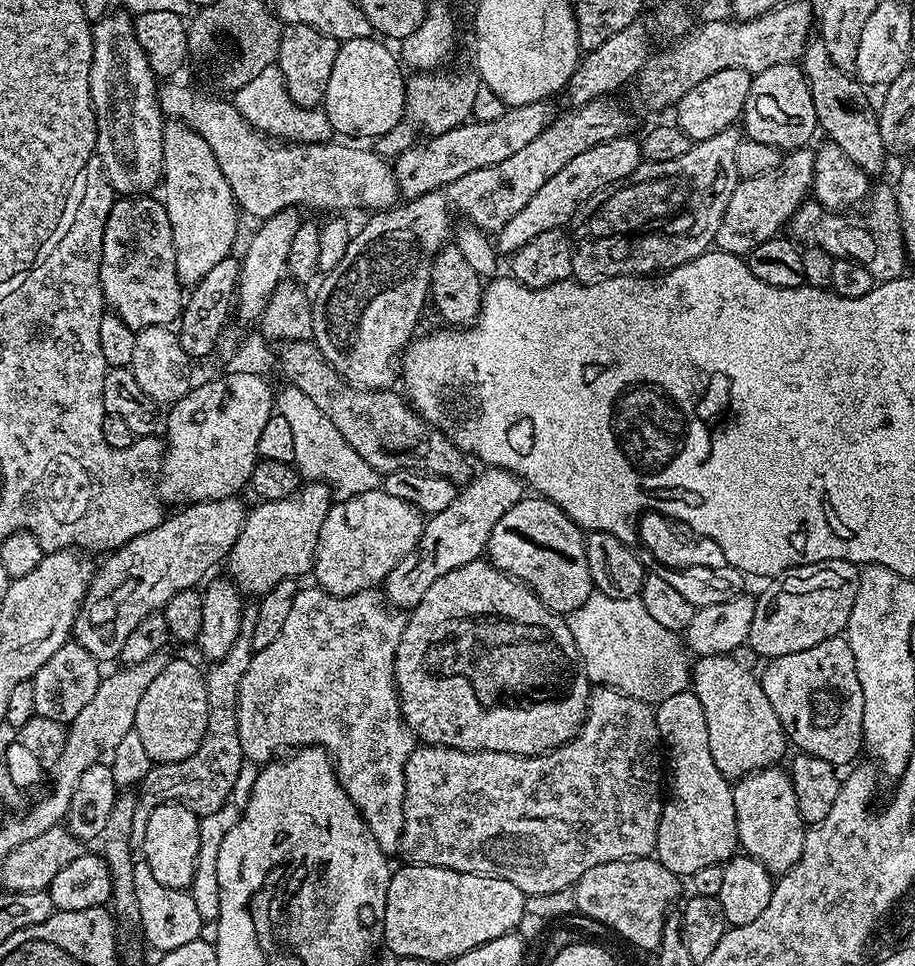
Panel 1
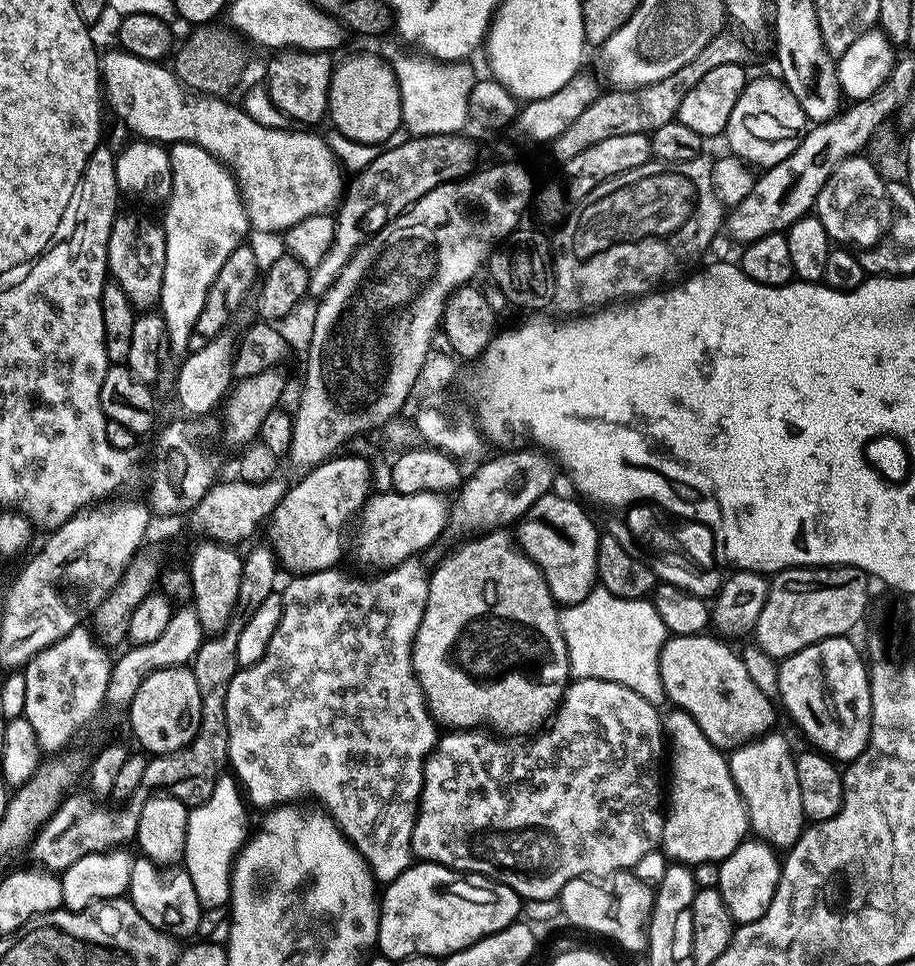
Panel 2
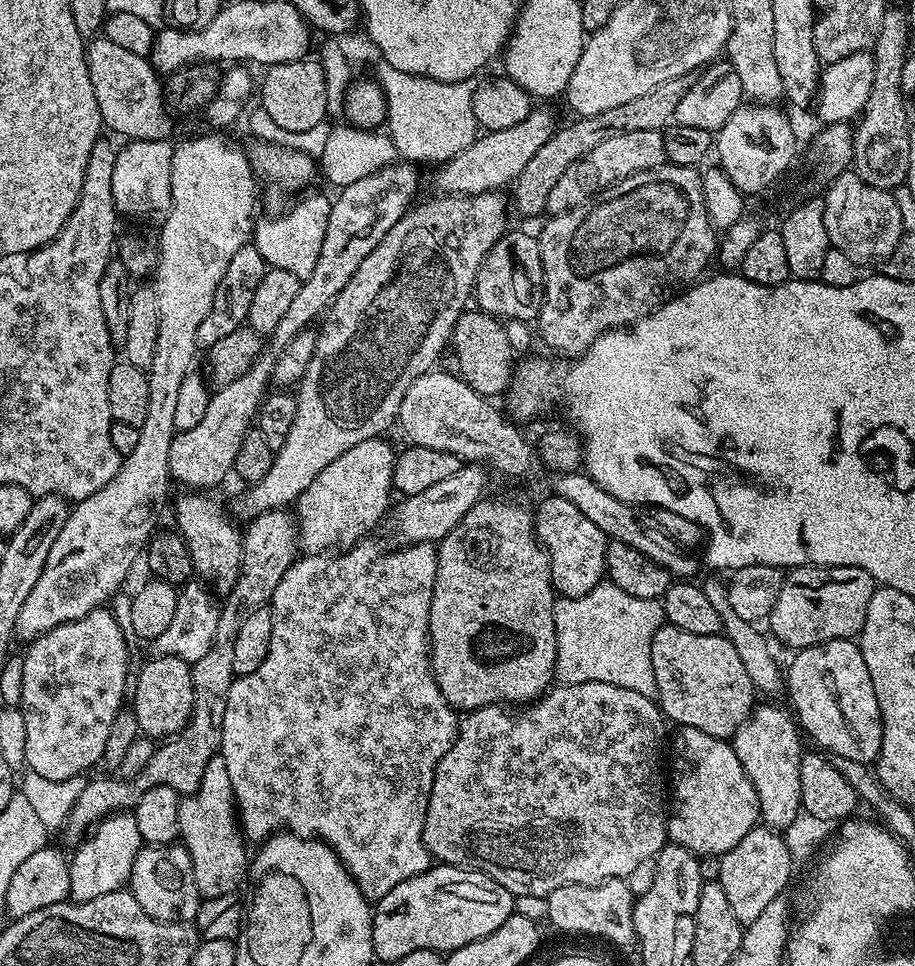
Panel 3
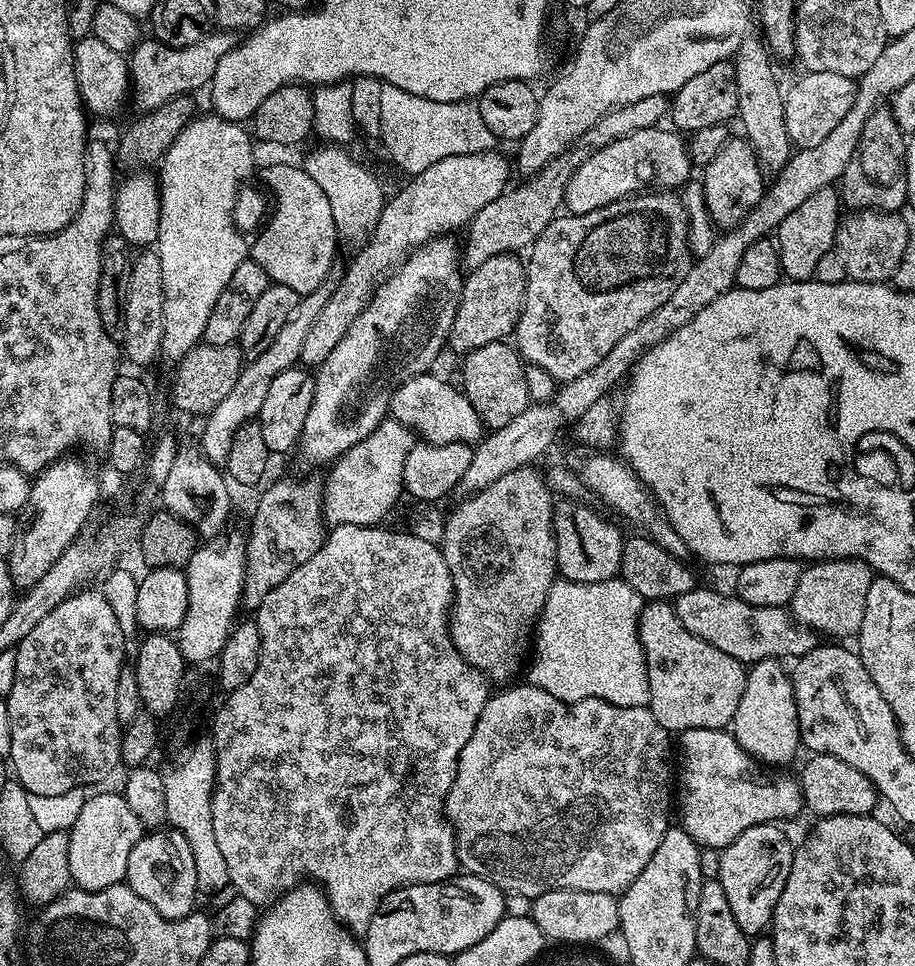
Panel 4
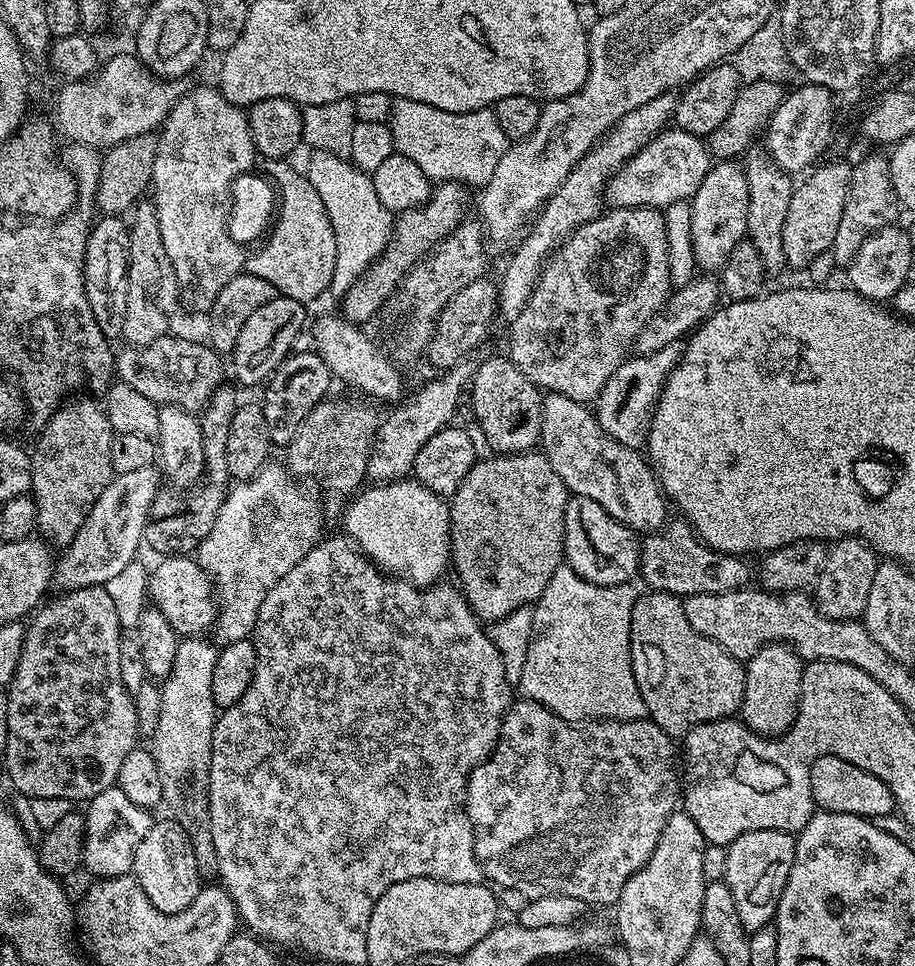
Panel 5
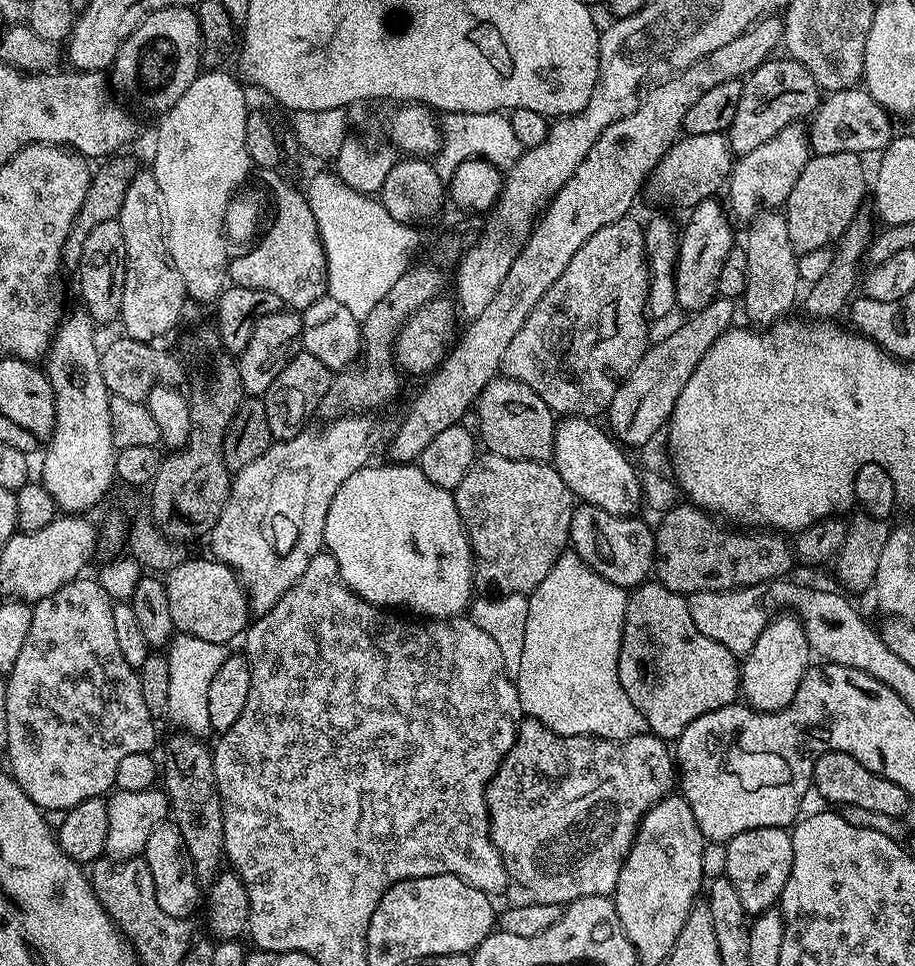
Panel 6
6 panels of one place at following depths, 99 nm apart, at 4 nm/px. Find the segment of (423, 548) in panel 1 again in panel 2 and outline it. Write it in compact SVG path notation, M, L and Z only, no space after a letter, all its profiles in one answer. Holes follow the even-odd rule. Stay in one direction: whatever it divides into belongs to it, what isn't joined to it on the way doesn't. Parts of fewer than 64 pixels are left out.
M539 450L520 451L501 451L496 454L500 456L478 465L473 470L472 477L469 480L467 477L461 483L454 496L456 501L451 501L450 504L446 529L449 537L452 535L456 542L460 542L465 538L475 538L485 532L507 529L515 525L521 516L526 515L530 506L538 502L538 498L547 496L553 491L553 461Z

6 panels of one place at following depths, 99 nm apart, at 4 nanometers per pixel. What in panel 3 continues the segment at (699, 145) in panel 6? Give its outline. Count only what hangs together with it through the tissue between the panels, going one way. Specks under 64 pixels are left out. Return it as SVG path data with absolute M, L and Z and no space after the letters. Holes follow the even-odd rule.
M630 130L606 138L602 142L598 142L598 146L594 146L594 150L590 150L590 154L582 154L582 158L578 158L578 162L566 166L566 174L562 174L562 178L558 178L554 190L550 190L547 215L549 217L561 216L575 208L583 208L589 201L599 197L601 193L615 186L620 180L625 180L627 176L633 176L642 170L657 168L660 164L665 163L665 160L664 137L660 132Z

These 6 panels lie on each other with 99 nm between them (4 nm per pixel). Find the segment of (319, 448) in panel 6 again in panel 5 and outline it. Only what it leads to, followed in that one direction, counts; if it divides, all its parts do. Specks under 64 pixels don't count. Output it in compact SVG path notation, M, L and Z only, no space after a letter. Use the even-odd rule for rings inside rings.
M269 462L260 469L257 476L229 487L228 494L214 518L214 530L206 534L206 538L194 553L195 559L199 560L206 574L214 578L215 587L223 596L216 623L210 632L211 639L217 645L223 646L249 639L252 631L256 629L258 610L262 610L266 594L270 594L272 587L286 574L290 574L290 570L294 570L294 566L298 566L298 562L302 562L302 558L310 554L315 544L320 543L320 531L326 523L322 496L315 487L312 489L307 486L312 487L303 479L293 476L283 463Z

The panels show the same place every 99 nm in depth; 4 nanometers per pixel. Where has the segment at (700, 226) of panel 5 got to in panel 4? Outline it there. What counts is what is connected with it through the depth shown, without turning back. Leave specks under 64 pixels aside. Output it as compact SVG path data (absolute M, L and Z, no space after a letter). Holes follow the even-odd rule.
M729 138L718 150L714 157L714 162L703 165L702 183L706 194L706 206L713 224L717 229L727 230L736 228L758 206L758 202L766 191L765 169L762 167L760 159L756 157L756 152L747 139Z

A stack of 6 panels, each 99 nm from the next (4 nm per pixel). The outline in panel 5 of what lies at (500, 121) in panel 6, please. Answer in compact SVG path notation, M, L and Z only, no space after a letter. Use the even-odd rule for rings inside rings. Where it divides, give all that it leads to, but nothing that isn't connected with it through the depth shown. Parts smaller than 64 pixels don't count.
M395 99L388 125L397 153L410 158L424 174L437 183L445 181L487 184L499 159L506 154L510 143L498 125L493 109L480 108L468 113L439 110L413 99Z

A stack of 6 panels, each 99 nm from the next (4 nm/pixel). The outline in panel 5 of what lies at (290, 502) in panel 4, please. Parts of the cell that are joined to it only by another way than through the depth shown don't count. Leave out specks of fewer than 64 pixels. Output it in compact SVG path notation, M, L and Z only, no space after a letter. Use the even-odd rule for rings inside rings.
M332 399L320 400L318 406L314 406L314 410L306 414L306 418L302 418L298 434L294 434L294 438L286 446L286 467L297 478L320 480L325 517L340 518L344 515L350 497L365 483L368 475L368 451L372 449L372 441L376 439L381 417L376 416L371 403L368 405L359 404L356 400Z

